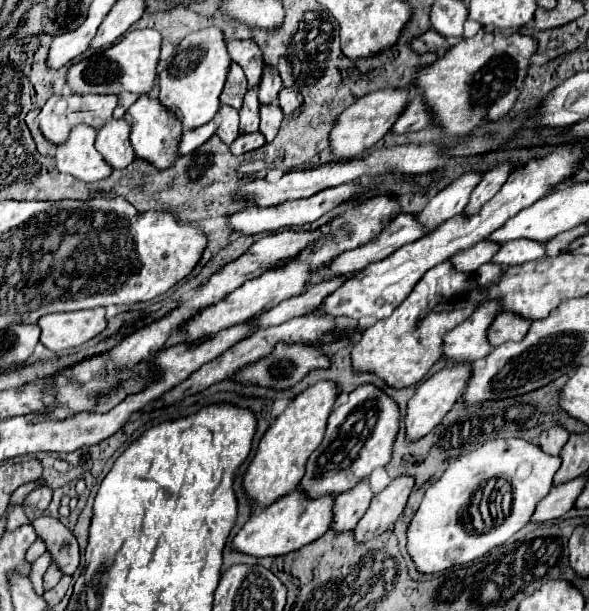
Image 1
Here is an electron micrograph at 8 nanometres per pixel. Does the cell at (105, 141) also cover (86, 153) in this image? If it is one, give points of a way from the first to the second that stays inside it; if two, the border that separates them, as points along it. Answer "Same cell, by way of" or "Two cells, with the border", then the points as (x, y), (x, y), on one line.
Two cells, with the border (97, 131), (95, 147), (100, 151), (102, 158), (104, 158), (104, 160), (113, 168), (113, 170)

